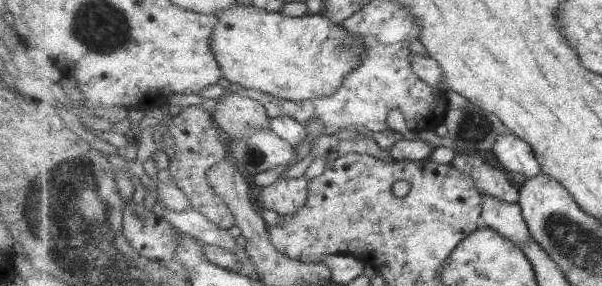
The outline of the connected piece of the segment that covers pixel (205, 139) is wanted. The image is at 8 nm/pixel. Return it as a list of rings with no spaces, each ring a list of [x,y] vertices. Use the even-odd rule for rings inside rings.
[[[196,105],[183,108],[180,114],[172,118],[168,133],[175,140],[176,152],[168,166],[172,182],[185,194],[192,207],[204,214],[209,222],[222,229],[236,227],[236,218],[229,206],[208,184],[208,171],[229,156],[227,135],[213,120],[212,110],[208,111]]]

